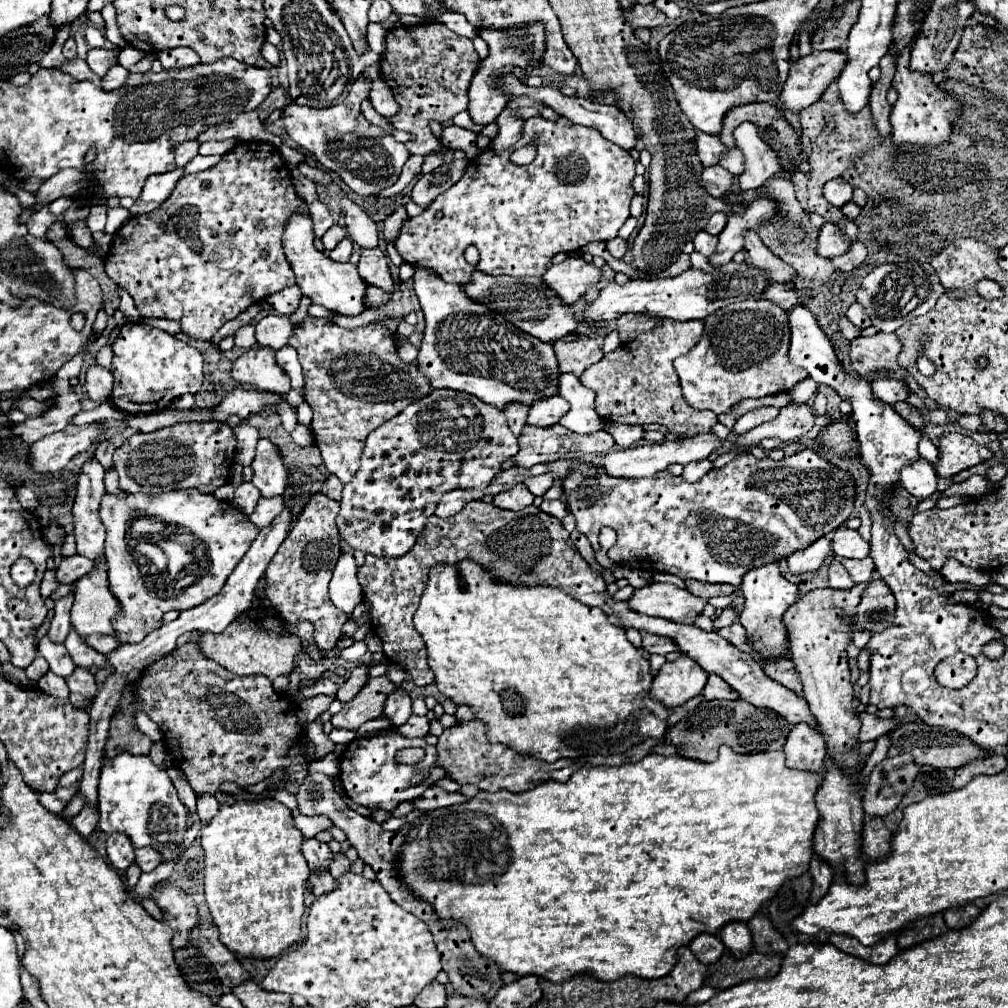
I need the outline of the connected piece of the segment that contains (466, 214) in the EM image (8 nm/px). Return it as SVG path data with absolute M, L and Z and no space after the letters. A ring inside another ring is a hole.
M542 116L528 118L524 124L522 144L532 142L534 136L540 136L540 144L536 158L528 166L516 166L510 162L510 154L516 148L508 148L502 152L488 148L480 156L470 160L464 176L452 188L440 194L420 216L408 218L394 242L402 260L412 266L434 270L444 282L462 284L470 278L470 272L474 270L474 266L464 260L464 250L468 244L474 244L480 252L478 270L486 274L494 276L508 274L516 278L542 276L554 254L558 252L572 254L594 240L606 242L610 238L616 238L618 228L630 216L630 200L634 196L632 178L636 176L636 172L630 154L620 146L602 138L598 132L594 132L594 128L574 126L566 118L560 118L558 122L544 120ZM572 156L574 156L574 176L570 166ZM438 210L444 212L440 220L434 218Z

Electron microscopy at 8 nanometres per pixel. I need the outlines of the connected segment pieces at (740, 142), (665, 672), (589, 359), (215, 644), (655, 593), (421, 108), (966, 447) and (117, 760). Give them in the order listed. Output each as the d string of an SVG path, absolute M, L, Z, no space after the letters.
M742 122L734 130L736 148L744 154L744 172L738 176L738 188L742 192L760 188L776 170L782 170L778 152L760 138L758 126L752 122Z
M680 656L674 662L666 662L654 676L650 694L666 706L682 706L690 698L702 692L708 680L706 670L702 670L688 656Z
M568 334L556 342L552 342L556 352L558 370L572 372L576 378L592 364L596 364L604 354L594 338L586 334Z
M238 616L224 632L220 634L202 634L198 640L198 646L202 652L216 660L220 666L226 670L238 674L238 676L248 676L248 674L262 674L268 676L272 682L280 676L290 676L294 670L294 656L302 650L302 640L294 634L266 634L260 628L254 626L246 616Z
M652 582L634 590L634 594L628 600L628 606L634 608L634 612L638 614L658 616L680 624L692 624L694 618L706 606L706 602L708 600L694 596L688 590L676 588L674 584Z
M418 24L392 28L386 36L386 56L382 56L382 78L392 88L400 112L390 118L396 130L412 134L408 142L410 154L436 154L438 140L428 128L428 120L450 120L468 106L468 86L474 76L478 52L470 38L458 36L446 24Z
M942 434L938 442L938 452L940 454L934 464L934 470L942 478L954 476L992 456L992 452L986 446L980 446L964 434Z
M122 750L114 758L102 758L98 812L98 828L102 832L124 832L130 836L134 848L152 846L162 852L164 860L174 858L180 842L184 840L188 808L178 800L176 788L168 774L158 768L148 754L130 754L128 750Z

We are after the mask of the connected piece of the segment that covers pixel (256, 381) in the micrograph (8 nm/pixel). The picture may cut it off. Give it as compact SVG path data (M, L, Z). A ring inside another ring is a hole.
M268 346L246 350L234 362L232 378L236 382L252 384L258 390L268 390L278 394L286 394L292 388L288 374L276 362L276 352Z

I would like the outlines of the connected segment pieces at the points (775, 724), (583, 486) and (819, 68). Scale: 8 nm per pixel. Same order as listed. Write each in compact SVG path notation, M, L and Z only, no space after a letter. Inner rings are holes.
M702 700L700 706L688 714L684 720L674 724L666 736L666 744L674 744L680 756L712 762L718 756L718 748L722 744L730 746L734 752L770 752L782 750L786 736L790 732L790 724L772 710L756 708L750 702L738 700Z
M812 448L784 456L780 462L770 458L758 460L750 452L738 452L730 464L720 470L710 470L702 480L692 484L666 470L648 478L616 478L604 468L574 460L568 474L562 478L562 490L566 506L576 518L576 530L590 540L594 552L600 550L600 530L604 526L616 530L618 542L608 550L608 558L614 564L636 570L668 572L682 580L726 582L732 586L738 586L750 568L786 558L790 552L806 548L820 536L836 530L848 520L854 508L854 484L848 472L830 466Z
M838 50L810 52L798 62L792 62L788 80L778 96L778 108L782 112L800 112L820 100L828 84L842 72L844 62L846 54Z

